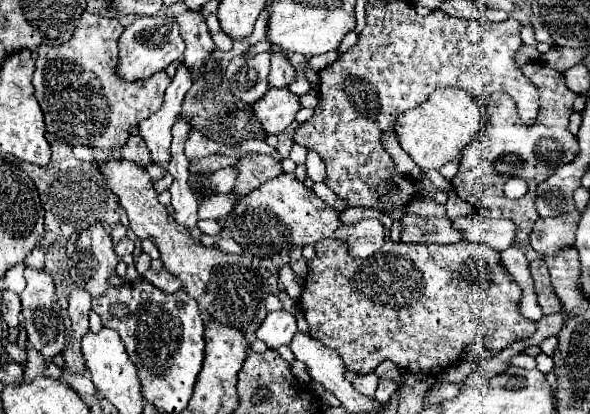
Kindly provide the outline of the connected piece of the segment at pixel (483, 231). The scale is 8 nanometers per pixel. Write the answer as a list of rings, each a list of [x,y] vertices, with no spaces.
[[[475,213],[453,221],[453,227],[463,231],[463,239],[487,243],[495,251],[505,251],[505,247],[515,245],[515,225],[509,219],[489,219]]]

